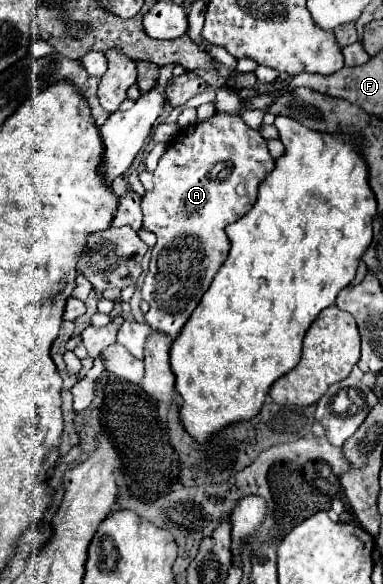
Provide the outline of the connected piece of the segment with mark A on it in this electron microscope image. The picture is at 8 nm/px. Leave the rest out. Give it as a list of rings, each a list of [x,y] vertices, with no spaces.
[[[215,114],[205,122],[193,124],[193,128],[187,128],[165,150],[157,170],[153,172],[155,186],[141,200],[143,226],[157,236],[157,244],[151,252],[153,256],[149,272],[143,282],[143,300],[151,304],[151,310],[145,314],[145,320],[153,330],[169,334],[171,338],[179,336],[183,324],[197,308],[201,296],[207,292],[213,276],[229,254],[231,244],[225,234],[225,228],[251,210],[257,200],[259,184],[273,168],[275,160],[269,158],[265,138],[257,130],[249,128],[241,120],[241,116],[235,114]]]

